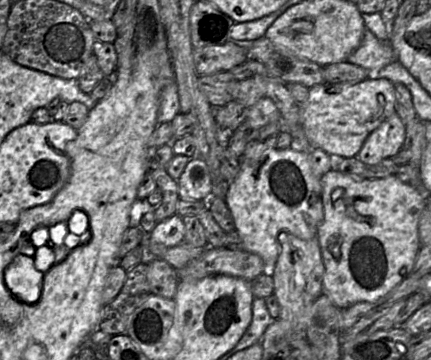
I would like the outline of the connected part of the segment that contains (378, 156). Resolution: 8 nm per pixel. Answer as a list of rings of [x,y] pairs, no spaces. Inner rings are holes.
[[[395,112],[369,134],[357,158],[367,166],[392,158],[403,148],[405,136],[406,125]]]

